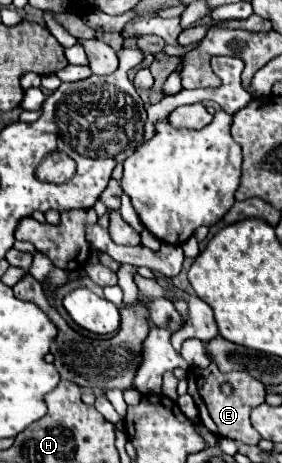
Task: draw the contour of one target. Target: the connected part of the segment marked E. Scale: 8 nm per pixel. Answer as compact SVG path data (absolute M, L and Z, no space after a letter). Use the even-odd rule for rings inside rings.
M210 362L208 368L190 368L188 372L188 394L196 398L198 410L200 410L200 420L206 424L206 428L224 438L232 438L244 444L258 444L262 436L254 430L250 424L250 410L256 408L266 400L266 386L258 382L250 374L242 372L230 372L222 374L214 362ZM222 384L230 384L232 394L222 392Z

